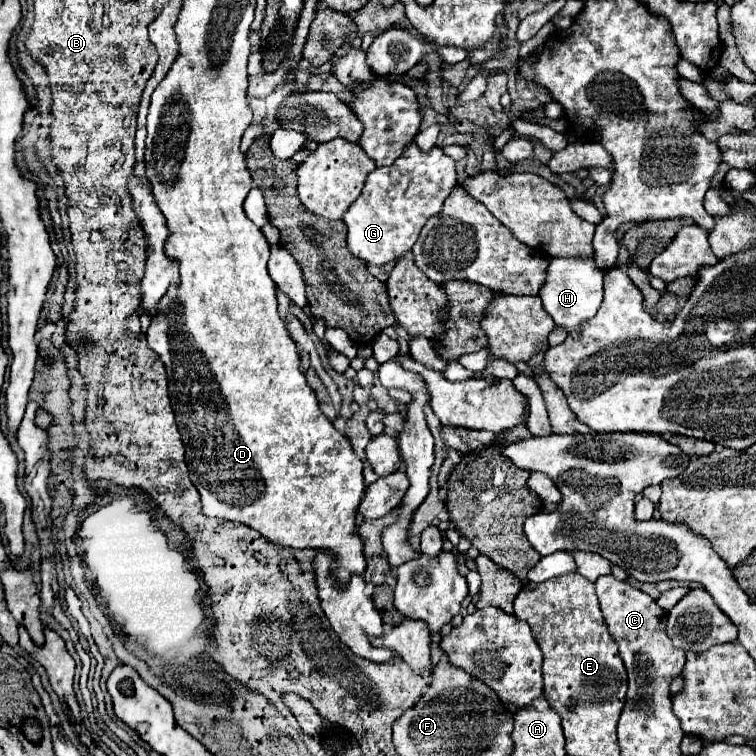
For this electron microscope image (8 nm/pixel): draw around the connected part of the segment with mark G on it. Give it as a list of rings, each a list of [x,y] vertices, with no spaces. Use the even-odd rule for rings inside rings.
[[[409,144],[407,150],[395,164],[375,168],[365,188],[345,212],[347,224],[347,248],[363,262],[383,266],[391,260],[397,260],[403,252],[409,252],[419,238],[425,222],[439,214],[445,198],[457,186],[455,160],[449,158],[439,146],[429,152],[421,152],[415,144]]]

